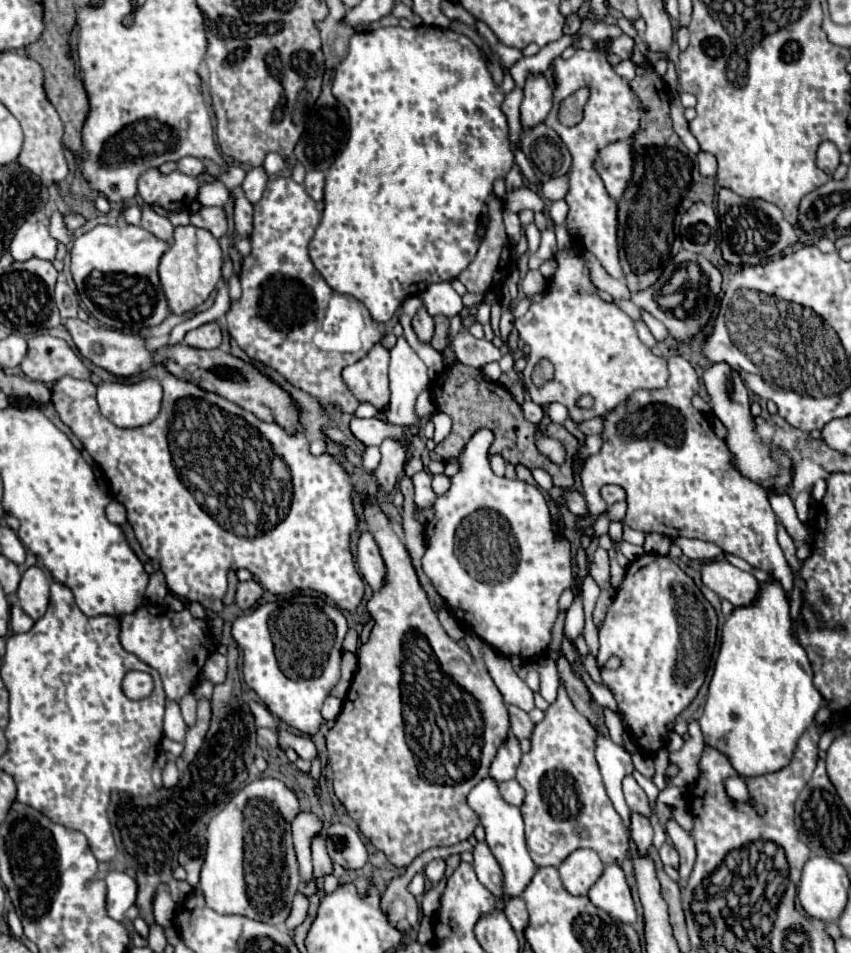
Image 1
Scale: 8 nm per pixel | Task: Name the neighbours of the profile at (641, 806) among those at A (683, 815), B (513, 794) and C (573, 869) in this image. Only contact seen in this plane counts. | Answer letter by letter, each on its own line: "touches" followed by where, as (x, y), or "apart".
A: apart
B: apart
C: apart

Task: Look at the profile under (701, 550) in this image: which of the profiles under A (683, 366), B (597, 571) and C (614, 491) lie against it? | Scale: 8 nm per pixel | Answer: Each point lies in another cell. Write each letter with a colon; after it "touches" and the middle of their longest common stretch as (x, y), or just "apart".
A: touches (700, 540)
B: apart
C: apart

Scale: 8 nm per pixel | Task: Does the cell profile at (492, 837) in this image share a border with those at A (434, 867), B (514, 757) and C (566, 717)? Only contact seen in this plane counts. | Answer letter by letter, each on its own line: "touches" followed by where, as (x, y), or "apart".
A: apart
B: touches (494, 779)
C: touches (525, 838)

